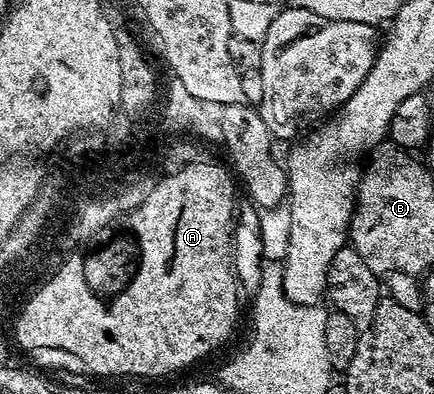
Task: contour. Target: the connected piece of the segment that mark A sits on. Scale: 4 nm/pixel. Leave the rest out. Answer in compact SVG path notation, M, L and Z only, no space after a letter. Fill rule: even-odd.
M192 162L180 167L178 172L165 173L165 178L156 187L149 189L148 206L144 210L136 210L132 218L128 218L128 226L124 226L124 234L108 246L108 250L100 250L96 258L88 258L88 262L80 262L80 258L72 258L68 266L64 266L64 274L52 282L52 286L44 289L35 298L32 306L28 306L28 315L24 315L23 330L17 347L26 346L64 346L82 355L81 362L86 360L94 367L94 375L129 374L132 378L160 378L163 374L172 374L175 370L184 370L195 364L199 358L216 350L232 334L236 326L236 317L240 314L241 284L237 279L235 260L233 258L233 233L237 223L238 197L233 175L227 165L219 166L216 162Z

